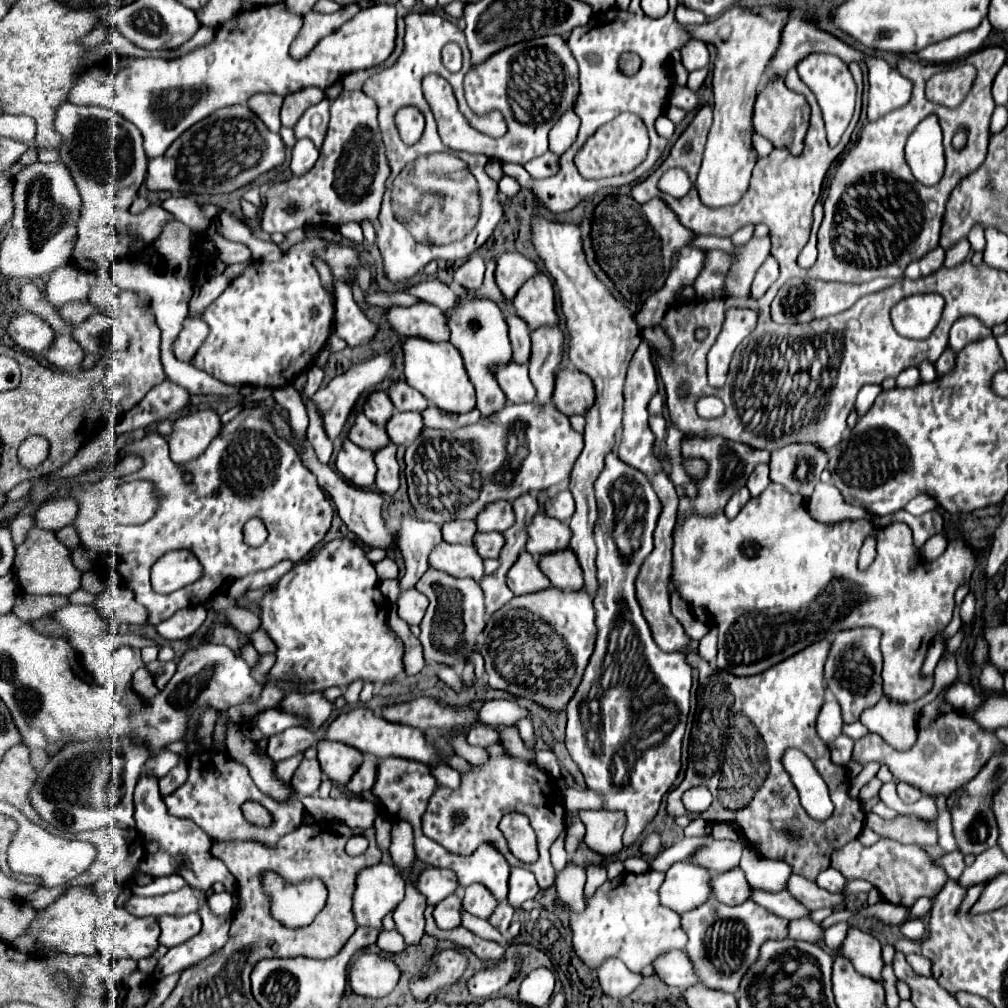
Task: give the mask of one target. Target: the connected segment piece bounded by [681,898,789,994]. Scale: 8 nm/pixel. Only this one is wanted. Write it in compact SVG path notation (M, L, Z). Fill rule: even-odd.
M711 898L709 902L701 904L695 910L681 914L681 924L689 936L685 952L687 956L691 956L691 962L695 962L695 976L699 976L699 982L707 988L715 988L731 994L739 990L745 972L759 960L759 948L763 946L763 942L785 940L789 928L787 920L767 912L763 906L751 900L739 906L727 906L727 904L719 904L719 900L715 898ZM727 920L733 920L733 930L719 928L719 924Z

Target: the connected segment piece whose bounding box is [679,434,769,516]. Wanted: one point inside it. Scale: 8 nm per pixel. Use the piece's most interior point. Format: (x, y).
(730, 463)

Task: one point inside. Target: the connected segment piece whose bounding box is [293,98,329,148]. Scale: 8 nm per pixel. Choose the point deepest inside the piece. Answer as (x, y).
(313, 124)

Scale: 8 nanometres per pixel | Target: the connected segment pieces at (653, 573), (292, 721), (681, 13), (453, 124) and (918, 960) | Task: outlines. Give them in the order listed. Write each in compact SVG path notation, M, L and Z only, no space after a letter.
M665 472L653 476L651 484L663 504L663 512L661 512L657 528L655 528L655 550L647 556L647 560L639 568L639 576L635 580L635 594L639 596L639 606L643 608L643 616L645 616L647 624L651 624L651 634L655 634L653 636L655 644L663 652L683 652L689 638L685 636L681 624L675 620L675 616L669 610L669 576L671 576L671 546L673 546L671 532L673 532L673 526L677 520L679 496L675 492L675 486L673 486L669 474L665 474Z
M265 710L257 716L257 728L261 730L263 736L273 736L273 734L279 734L283 732L285 728L289 726L299 726L303 724L303 720L291 716L291 714L285 714L285 712L279 712L279 710Z
M683 4L677 6L677 10L675 10L675 18L677 18L677 22L681 22L681 24L701 24L701 22L705 20L703 14L699 14L699 12L691 12L691 10L687 10Z
M541 36L507 46L503 52L489 56L483 64L471 66L464 78L464 91L469 107L476 114L484 115L487 110L499 110L507 122L507 134L501 138L489 138L471 128L455 104L449 82L437 74L429 74L423 78L423 94L435 114L443 144L451 150L485 154L489 158L517 162L523 166L547 152L549 130L561 118L561 114L575 104L579 94L577 62L571 56L565 38Z
M907 956L907 962L919 976L931 976L931 962L925 956Z

